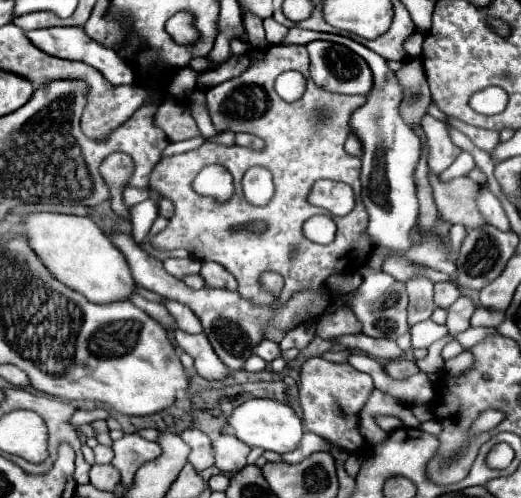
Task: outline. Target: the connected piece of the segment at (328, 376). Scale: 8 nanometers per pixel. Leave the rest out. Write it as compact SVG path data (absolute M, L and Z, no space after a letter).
M311 357L301 367L299 399L303 407L303 425L307 431L337 443L351 455L365 457L369 447L359 433L359 411L365 405L365 397L374 390L373 381L367 373L353 369L349 363L331 363L323 357Z

